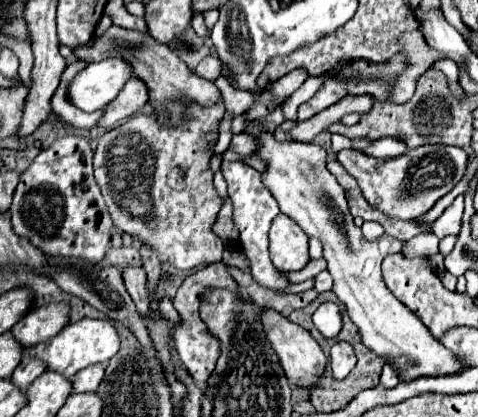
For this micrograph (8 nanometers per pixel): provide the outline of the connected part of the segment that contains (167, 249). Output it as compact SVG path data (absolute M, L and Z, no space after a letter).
M187 97L181 103L189 111L177 127L159 123L151 113L137 115L105 133L97 143L93 167L113 225L159 253L175 269L195 269L221 261L225 249L211 229L223 199L213 187L209 167L225 107L223 99L213 107L201 107Z

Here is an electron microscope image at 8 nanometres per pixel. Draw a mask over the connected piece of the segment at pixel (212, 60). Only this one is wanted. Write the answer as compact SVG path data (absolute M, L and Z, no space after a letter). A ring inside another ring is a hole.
M207 55L197 67L195 67L195 71L193 71L197 77L203 77L203 79L207 79L207 81L211 81L211 83L215 83L217 81L217 77L221 75L221 61L217 59L217 57L211 57L211 55Z

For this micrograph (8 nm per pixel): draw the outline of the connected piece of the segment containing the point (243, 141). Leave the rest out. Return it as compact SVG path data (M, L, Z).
M241 133L241 135L235 135L233 141L231 141L231 151L239 153L239 155L251 155L253 151L257 151L257 139Z

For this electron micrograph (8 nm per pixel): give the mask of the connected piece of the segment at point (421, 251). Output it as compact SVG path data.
M433 233L417 235L417 237L403 243L401 253L407 259L411 259L411 257L431 257L431 255L439 253L439 239Z

